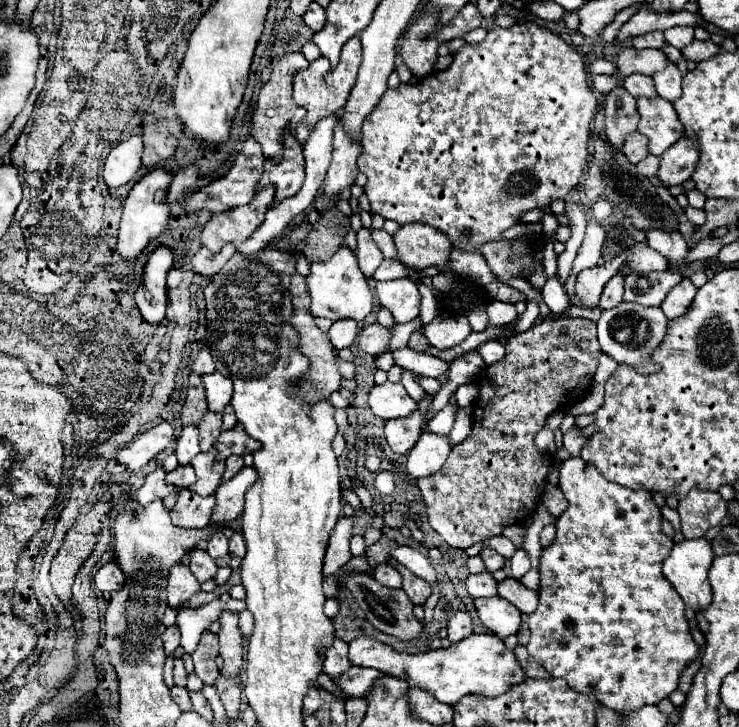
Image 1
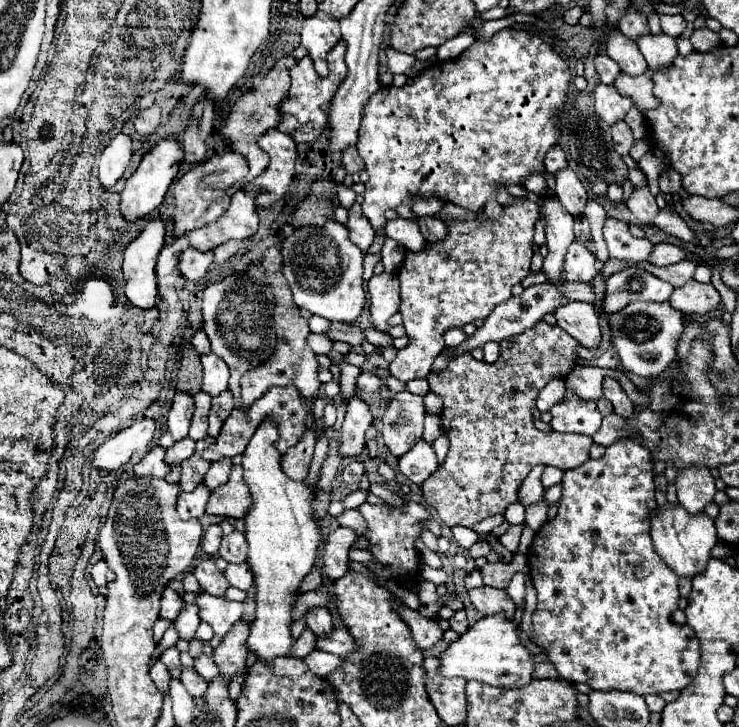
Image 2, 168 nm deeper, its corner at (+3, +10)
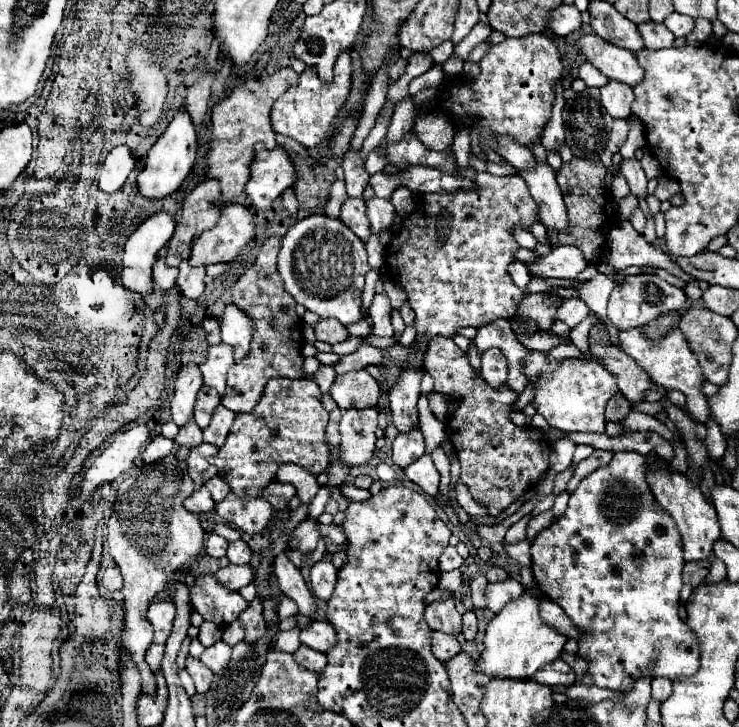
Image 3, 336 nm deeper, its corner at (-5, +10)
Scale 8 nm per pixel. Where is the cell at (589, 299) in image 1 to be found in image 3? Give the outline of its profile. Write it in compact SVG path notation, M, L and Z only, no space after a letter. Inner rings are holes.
M557 246L531 266L531 274L537 278L577 278L587 266L589 262L579 248Z

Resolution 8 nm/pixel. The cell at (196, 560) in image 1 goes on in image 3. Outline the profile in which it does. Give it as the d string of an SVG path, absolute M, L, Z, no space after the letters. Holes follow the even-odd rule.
M229 564L225 568L219 568L215 574L217 582L229 590L239 590L247 584L253 582L253 572L249 566L237 566L237 564Z

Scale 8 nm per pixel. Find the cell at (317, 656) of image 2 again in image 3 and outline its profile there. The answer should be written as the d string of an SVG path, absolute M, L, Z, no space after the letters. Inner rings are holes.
M301 646L293 656L295 656L299 666L303 666L307 670L313 670L313 672L321 672L323 666L327 664L327 656L323 652L311 650L309 646Z

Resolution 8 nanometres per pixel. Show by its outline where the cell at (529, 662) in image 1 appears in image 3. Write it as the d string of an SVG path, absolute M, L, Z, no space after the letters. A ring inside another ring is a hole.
M561 658L555 662L549 662L547 666L543 666L543 670L537 670L537 674L533 676L535 682L547 684L547 686L571 686L575 682L575 672L571 666L567 666Z

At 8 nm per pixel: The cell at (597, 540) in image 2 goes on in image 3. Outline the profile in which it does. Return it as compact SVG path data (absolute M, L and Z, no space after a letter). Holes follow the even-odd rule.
M615 452L613 460L607 466L597 468L595 472L591 472L587 478L583 478L579 482L577 490L569 498L569 508L565 510L565 514L559 516L557 520L553 520L553 524L547 526L545 530L541 530L537 534L537 538L531 542L531 570L533 570L533 576L537 580L541 594L545 594L549 600L559 604L563 608L563 612L571 618L575 628L581 632L581 636L577 640L577 644L579 644L577 656L581 656L589 664L587 676L591 676L593 682L601 688L613 688L613 690L621 690L621 692L631 692L631 686L639 678L643 678L643 674L651 674L651 678L667 676L667 678L675 680L681 676L691 676L691 674L695 674L695 670L699 670L699 646L695 646L695 636L691 634L691 628L687 626L687 622L679 618L679 594L683 588L681 570L685 564L683 550L681 550L681 538L679 538L673 518L655 502L651 488L645 480L647 472L653 466L655 464L651 464L649 456L645 456L645 454Z

